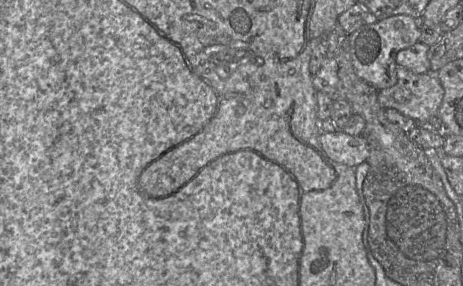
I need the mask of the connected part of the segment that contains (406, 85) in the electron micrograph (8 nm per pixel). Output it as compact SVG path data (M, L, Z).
M397 65L397 83L379 90L379 103L386 109L393 108L414 119L438 116L444 97L444 88L436 73L415 74Z

